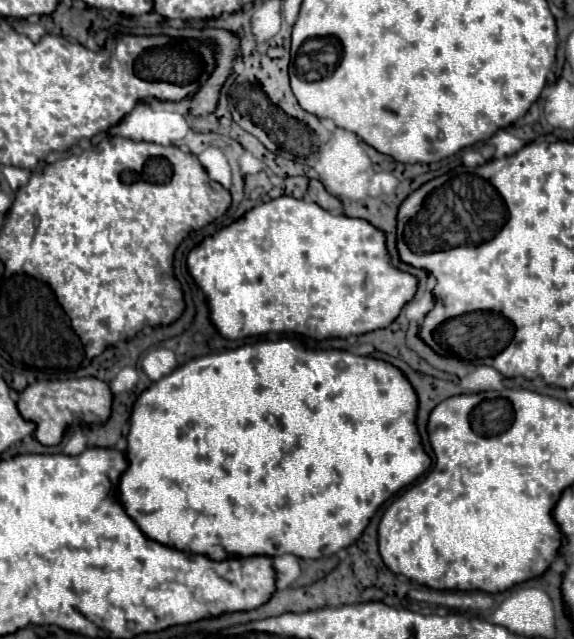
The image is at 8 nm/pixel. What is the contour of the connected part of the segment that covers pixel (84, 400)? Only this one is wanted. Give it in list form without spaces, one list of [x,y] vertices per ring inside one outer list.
[[[68,378],[42,380],[26,386],[18,394],[18,410],[24,420],[36,424],[34,438],[44,446],[56,446],[70,424],[100,424],[110,416],[112,392],[106,382],[98,378]]]

